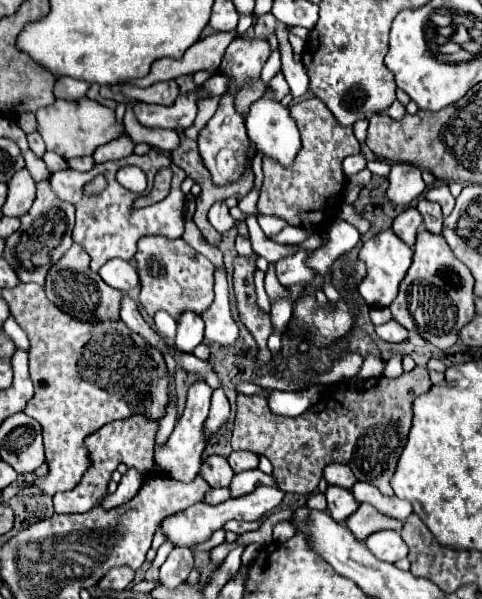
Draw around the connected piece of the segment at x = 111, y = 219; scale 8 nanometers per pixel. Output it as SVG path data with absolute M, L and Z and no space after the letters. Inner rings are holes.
M151 149L145 155L135 155L131 153L129 157L121 159L121 161L105 161L105 163L97 163L93 165L91 171L75 171L75 169L63 169L57 173L51 173L49 183L53 193L61 199L61 201L71 201L77 207L77 217L75 217L75 229L73 229L73 241L77 245L81 245L89 257L91 257L91 269L99 271L99 267L109 261L109 259L125 259L131 261L135 255L135 245L143 235L165 235L167 239L179 239L181 237L181 229L183 229L183 201L185 195L181 191L181 181L185 179L185 171L177 165L171 163L171 159L167 155L163 155L157 149ZM123 165L137 165L139 169L145 171L147 175L147 191L151 191L153 187L153 179L157 175L159 169L169 167L173 171L173 181L171 181L171 193L161 201L155 203L151 207L145 209L131 209L133 203L133 193L125 187L121 187L115 179L115 173L119 167ZM97 173L103 173L107 179L107 189L99 195L85 195L83 193L83 185L87 181L91 181Z

